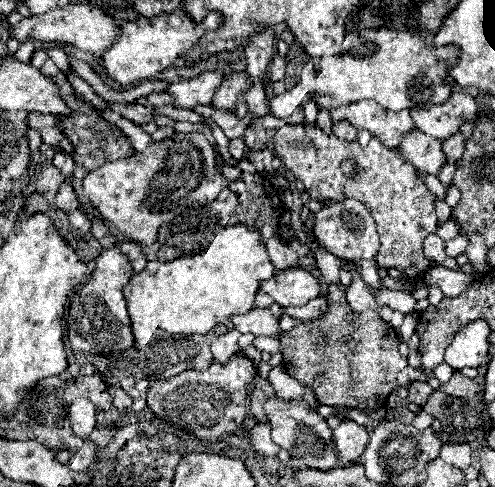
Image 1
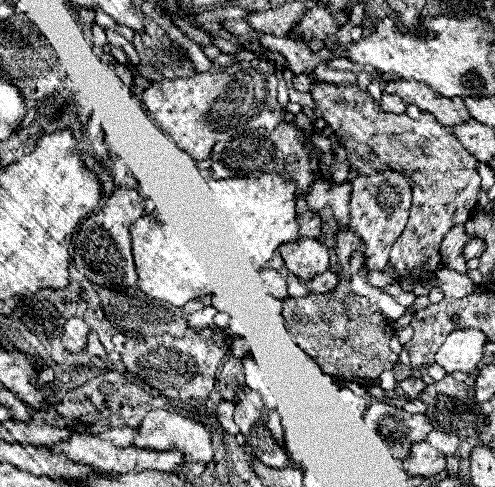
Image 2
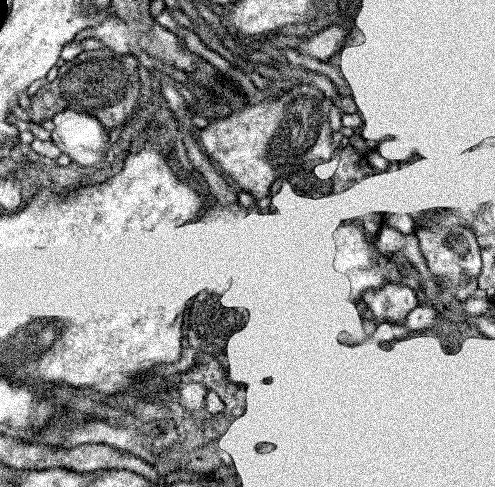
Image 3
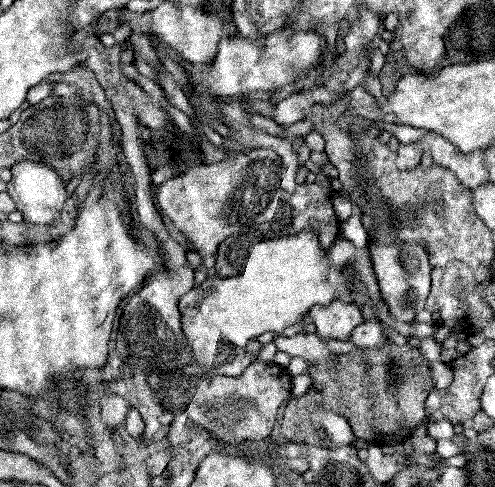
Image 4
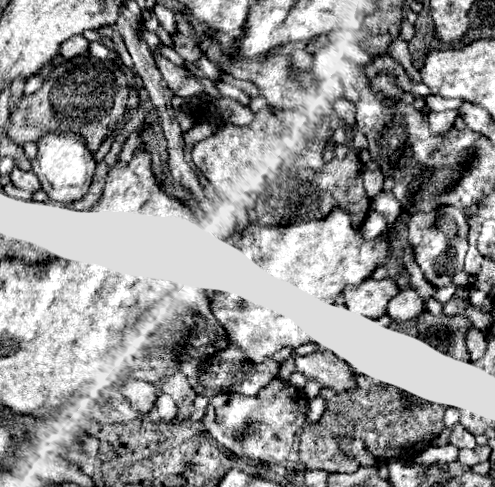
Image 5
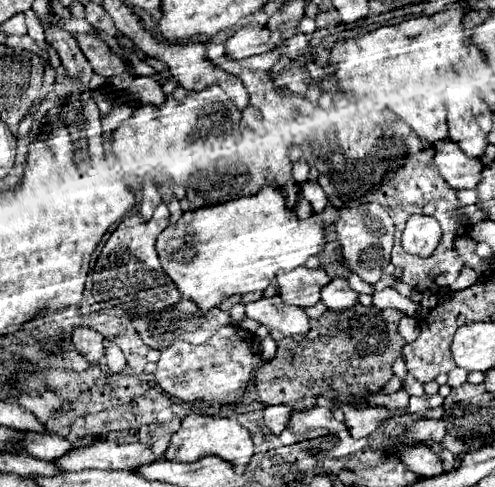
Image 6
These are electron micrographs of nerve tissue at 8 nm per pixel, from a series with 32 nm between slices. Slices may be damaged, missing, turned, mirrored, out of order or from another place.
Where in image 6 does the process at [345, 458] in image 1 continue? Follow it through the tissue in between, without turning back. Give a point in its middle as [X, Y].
[362, 424]

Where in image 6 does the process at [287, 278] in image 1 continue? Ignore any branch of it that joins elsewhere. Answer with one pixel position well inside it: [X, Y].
[299, 287]

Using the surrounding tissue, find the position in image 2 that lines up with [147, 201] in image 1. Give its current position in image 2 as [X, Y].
[203, 119]

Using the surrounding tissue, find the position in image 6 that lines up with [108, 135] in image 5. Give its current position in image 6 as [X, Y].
[26, 118]

